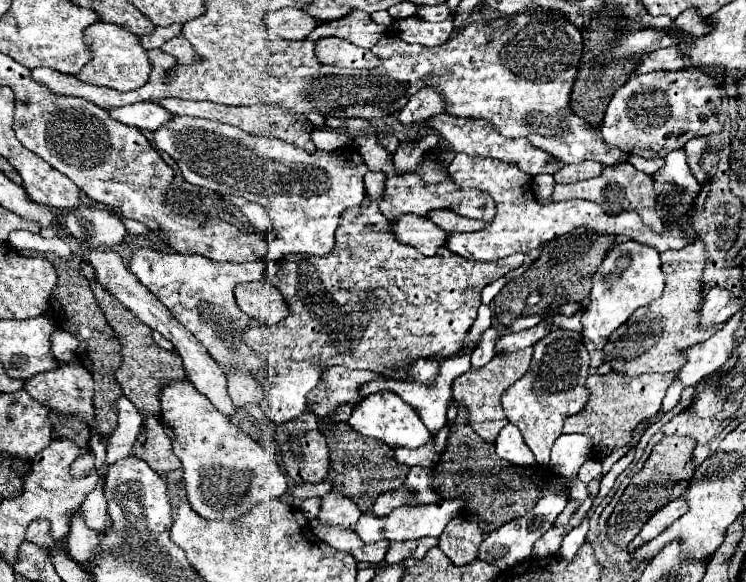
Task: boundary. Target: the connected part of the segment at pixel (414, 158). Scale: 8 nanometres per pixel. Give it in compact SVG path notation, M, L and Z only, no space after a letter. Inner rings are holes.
M422 134L420 140L404 140L398 150L394 152L394 166L398 170L398 174L402 172L412 172L418 168L420 164L420 158L432 148L436 146L440 138L434 136L434 134Z

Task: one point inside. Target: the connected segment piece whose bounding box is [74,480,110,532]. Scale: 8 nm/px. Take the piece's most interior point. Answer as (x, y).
(93, 508)

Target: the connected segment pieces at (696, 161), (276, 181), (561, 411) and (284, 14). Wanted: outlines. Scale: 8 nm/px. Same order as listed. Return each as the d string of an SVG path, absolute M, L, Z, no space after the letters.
M692 138L692 140L684 146L684 152L686 152L686 158L688 158L690 170L692 170L692 174L696 176L696 180L698 180L700 184L708 182L708 174L704 172L702 164L700 164L700 158L702 158L704 150L708 150L708 138Z
M172 116L152 132L152 142L176 160L186 182L222 196L232 194L262 204L272 218L270 260L280 260L280 256L292 252L328 254L334 246L340 214L346 208L360 206L366 196L364 174L368 168L358 150L350 146L336 152L308 152L272 136L254 136L240 128L194 116Z
M558 328L536 342L528 372L502 394L502 408L506 418L518 426L538 465L549 464L552 444L562 434L564 420L584 410L590 394L586 386L588 370L590 354L584 348L582 334Z
M282 8L276 12L268 12L264 24L268 32L284 40L304 40L318 26L318 20L298 8Z

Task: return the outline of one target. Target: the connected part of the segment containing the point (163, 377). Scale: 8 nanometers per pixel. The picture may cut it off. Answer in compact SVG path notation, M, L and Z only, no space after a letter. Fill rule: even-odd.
M96 276L90 278L90 288L92 288L92 292L98 300L98 306L102 308L108 324L114 328L114 332L122 344L122 366L120 366L116 378L118 378L120 386L124 388L124 396L140 412L160 416L160 390L162 390L162 386L170 380L186 380L180 356L176 352L168 352L168 350L156 346L156 342L152 342L150 328L144 326L144 322L140 322L134 314L130 314L128 308L124 308L104 286L100 286Z

